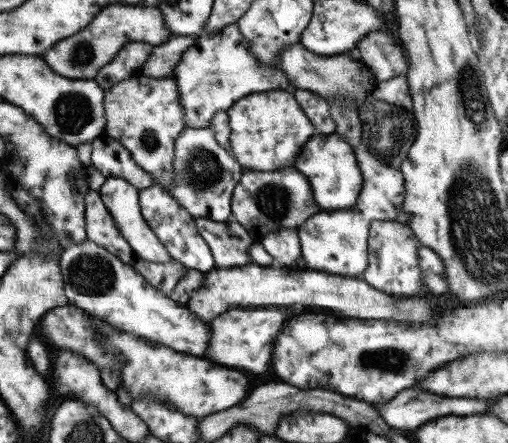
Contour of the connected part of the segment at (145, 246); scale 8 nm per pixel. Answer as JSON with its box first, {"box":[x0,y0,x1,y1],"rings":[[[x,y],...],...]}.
{"box":[97,177,169,264],"rings":[[[110,177],[105,178],[105,181],[98,188],[97,192],[104,207],[108,210],[110,217],[114,220],[116,229],[118,229],[122,238],[130,245],[130,249],[132,249],[132,253],[136,258],[159,264],[168,262],[169,255],[164,249],[164,246],[160,244],[160,241],[146,223],[144,223],[144,219],[142,219],[137,196],[139,191],[136,188],[121,178]]]}

